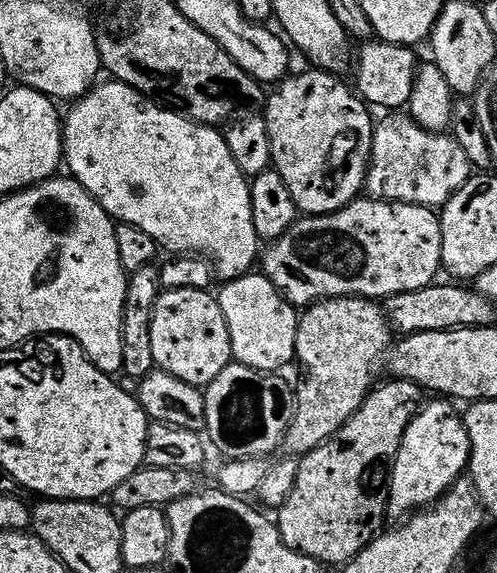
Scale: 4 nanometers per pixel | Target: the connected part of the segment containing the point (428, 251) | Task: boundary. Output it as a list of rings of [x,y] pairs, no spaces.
[[[359,197],[347,204],[345,207],[340,207],[338,211],[328,211],[325,215],[311,215],[310,217],[303,217],[296,221],[279,239],[270,244],[262,252],[261,263],[263,259],[263,267],[261,273],[280,293],[288,303],[294,305],[296,308],[303,309],[308,305],[314,304],[316,301],[322,300],[324,297],[331,297],[336,294],[335,291],[342,283],[351,283],[354,279],[359,279],[363,274],[367,274],[369,278],[375,283],[395,283],[399,279],[399,283],[403,288],[409,291],[428,289],[434,284],[438,278],[441,269],[441,253],[443,243],[443,228],[441,226],[441,219],[438,214],[430,207],[418,207],[412,203],[392,203],[385,199],[373,199],[370,197]]]

